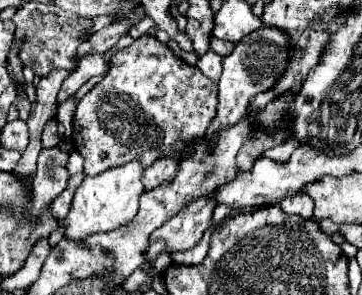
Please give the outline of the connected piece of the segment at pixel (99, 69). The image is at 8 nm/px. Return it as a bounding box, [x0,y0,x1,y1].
[57,53,109,105]

